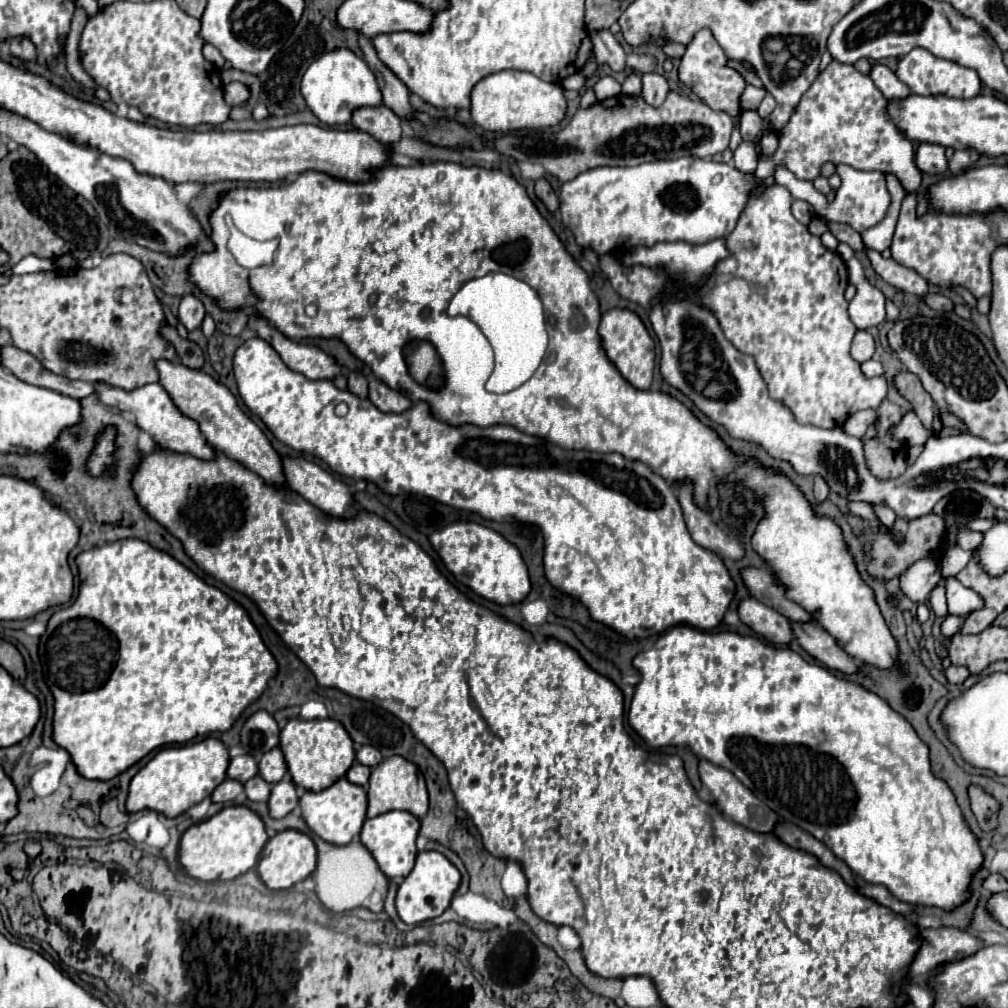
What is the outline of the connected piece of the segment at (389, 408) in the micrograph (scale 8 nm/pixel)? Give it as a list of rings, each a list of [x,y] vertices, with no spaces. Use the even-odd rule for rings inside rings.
[[[378,378],[370,380],[370,402],[382,412],[400,414],[400,412],[406,412],[408,408],[412,408],[412,400],[408,400],[404,394],[388,388]]]

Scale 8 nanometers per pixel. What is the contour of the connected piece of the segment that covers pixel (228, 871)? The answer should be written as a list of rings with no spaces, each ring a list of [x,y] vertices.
[[[228,806],[212,818],[202,820],[200,824],[192,824],[182,834],[178,844],[178,862],[184,874],[196,880],[232,880],[256,866],[260,850],[264,848],[266,840],[268,834],[256,812],[252,812],[246,806]]]

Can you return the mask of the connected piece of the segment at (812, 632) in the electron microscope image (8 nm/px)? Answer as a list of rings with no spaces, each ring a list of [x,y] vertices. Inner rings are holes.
[[[816,622],[808,624],[792,624],[794,634],[798,638],[798,644],[816,660],[820,660],[830,670],[838,670],[846,676],[860,672],[860,666],[854,662],[854,658],[830,636],[822,626]]]

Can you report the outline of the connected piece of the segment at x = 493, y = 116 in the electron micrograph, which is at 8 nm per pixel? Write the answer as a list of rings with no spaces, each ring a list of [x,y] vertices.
[[[504,70],[480,80],[472,92],[472,120],[490,132],[508,130],[536,130],[558,126],[566,116],[566,96],[560,84],[544,82],[532,72]]]

